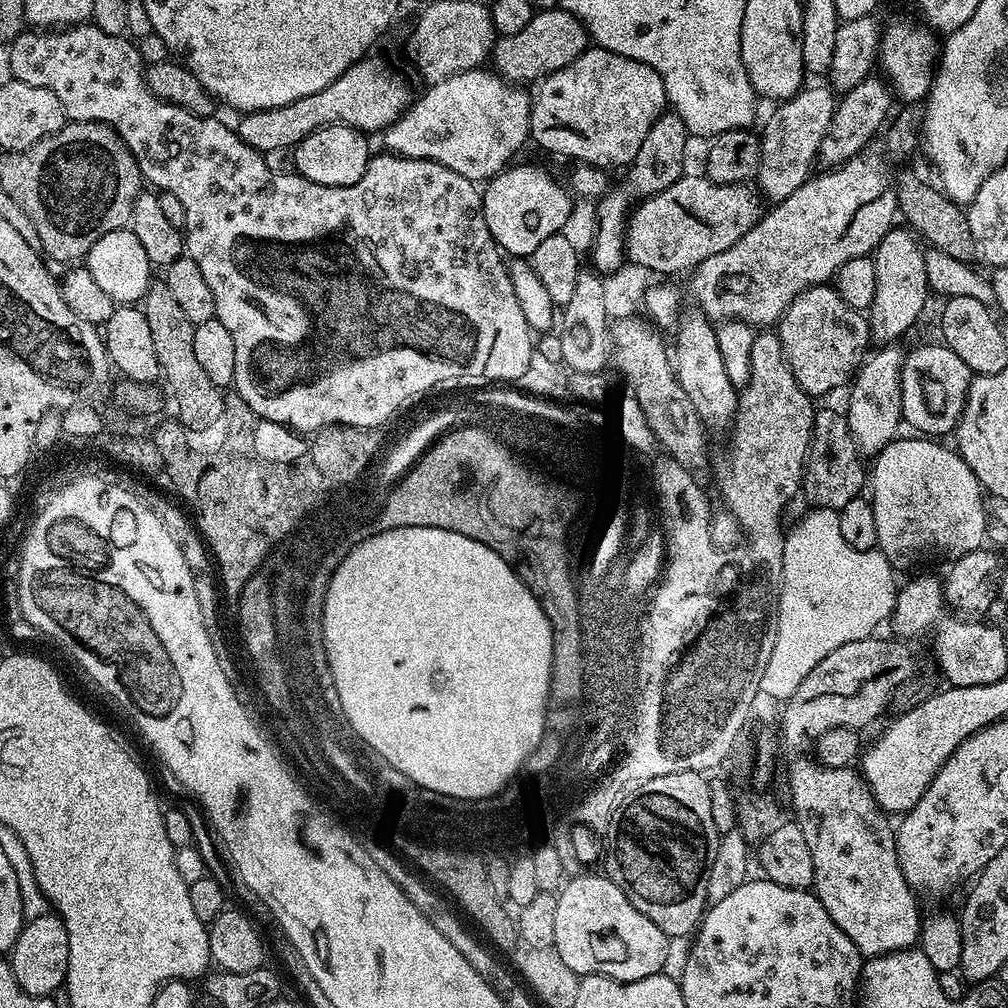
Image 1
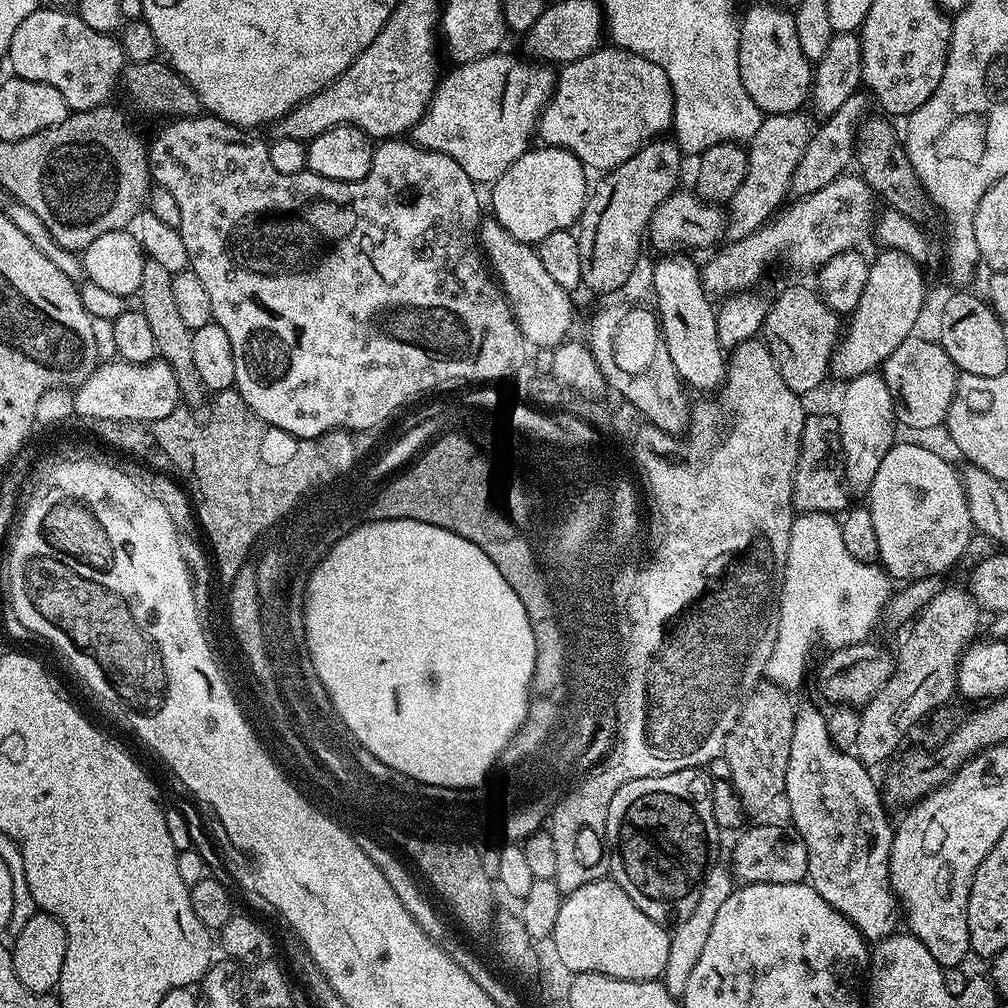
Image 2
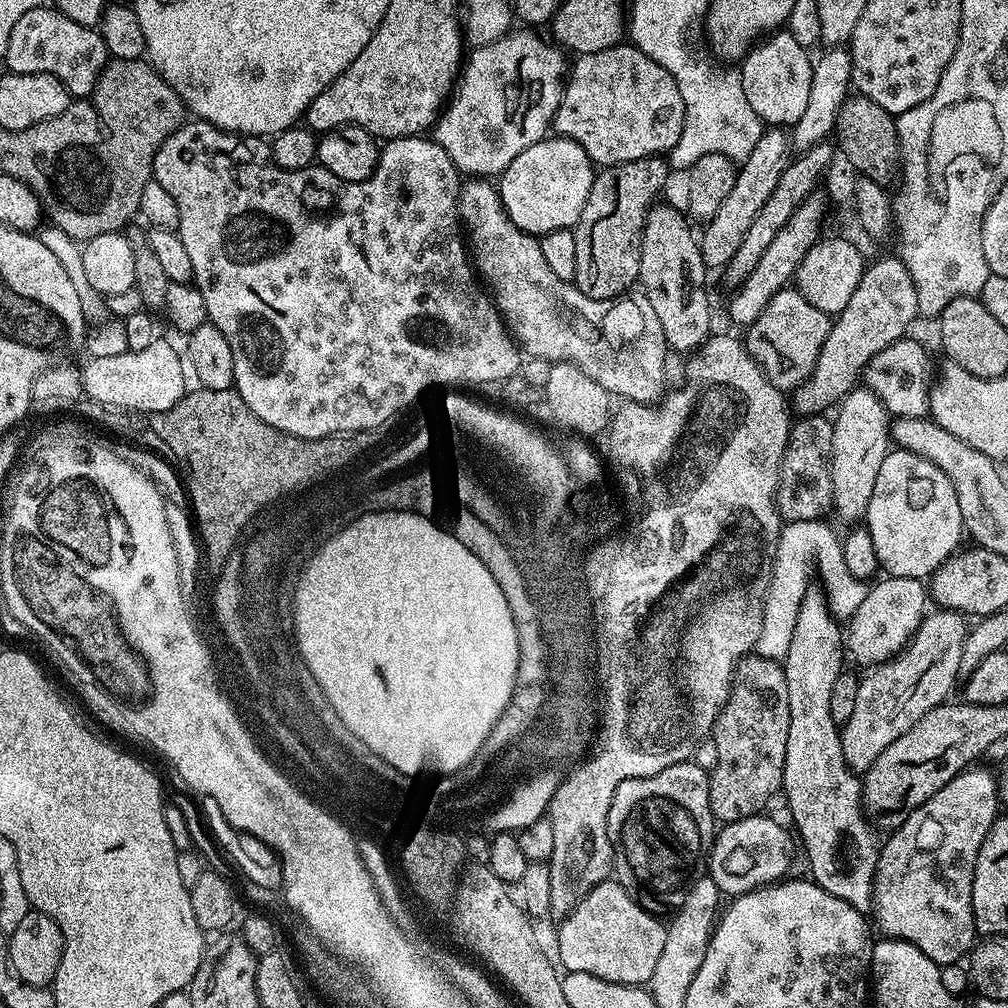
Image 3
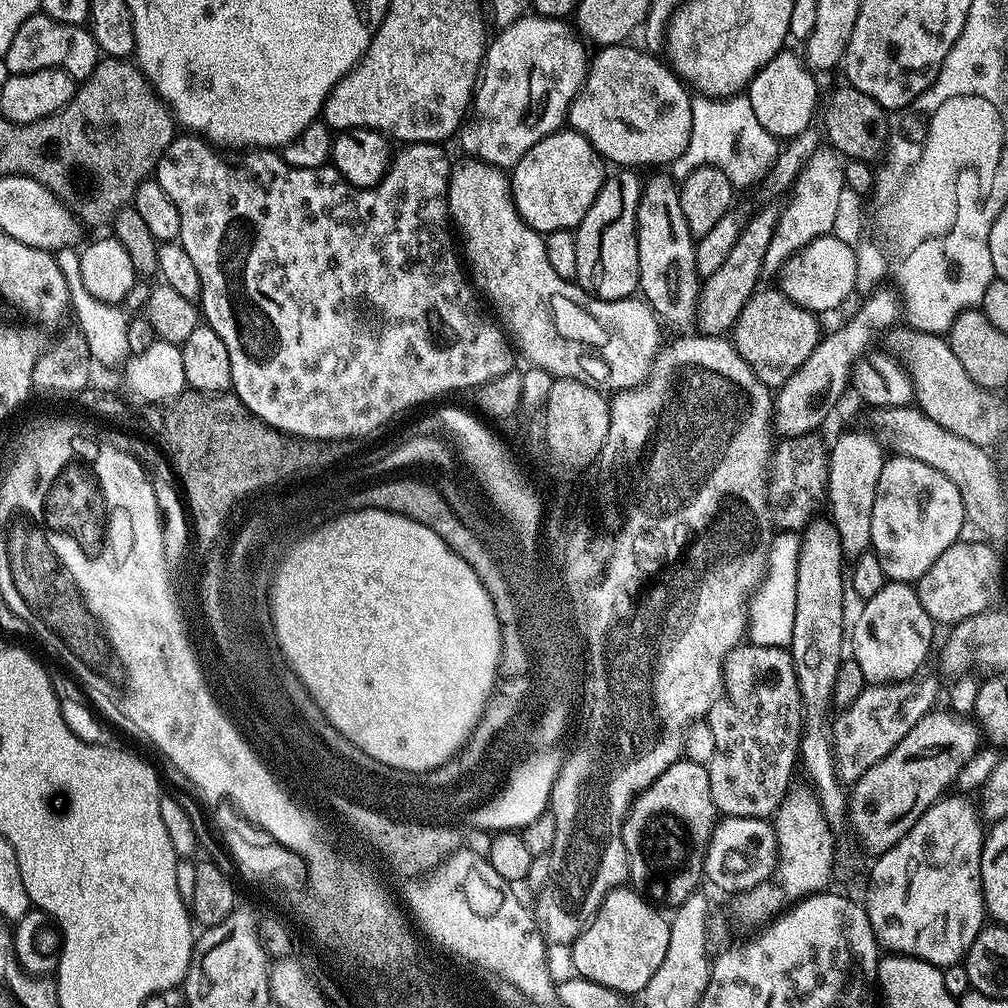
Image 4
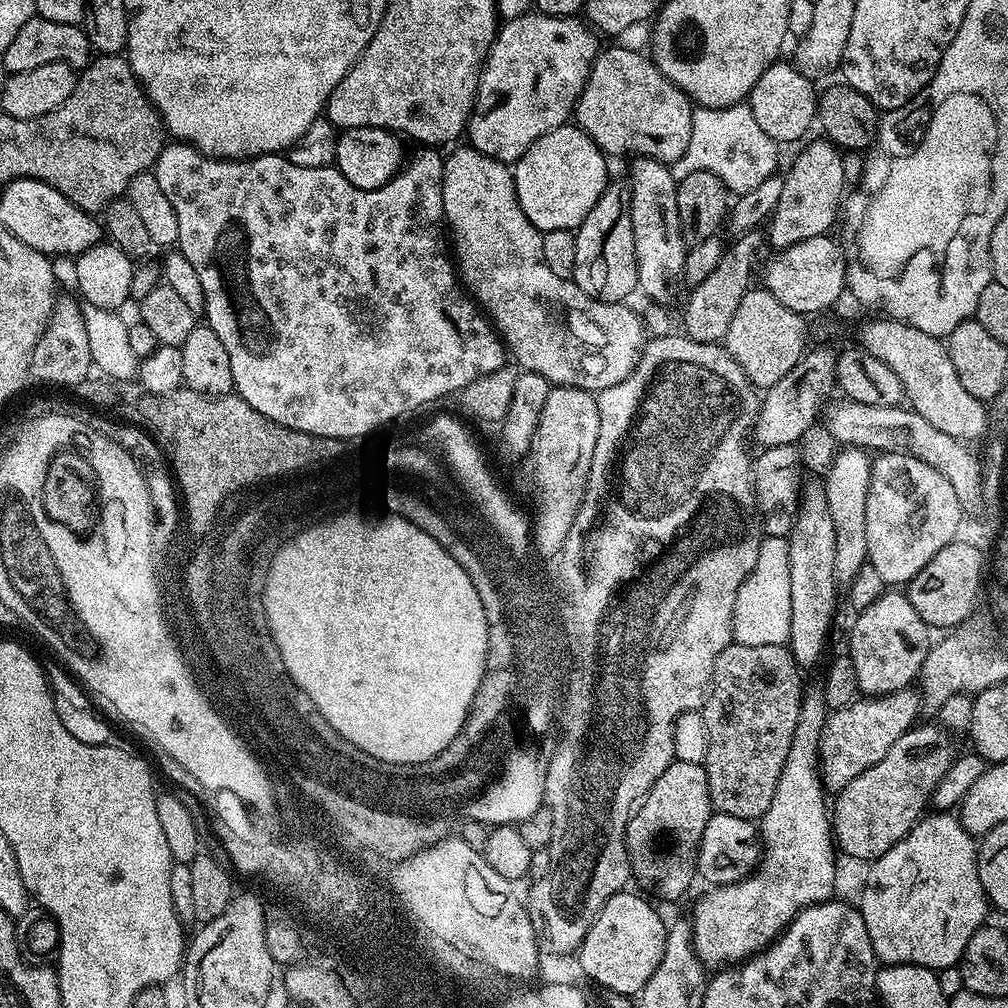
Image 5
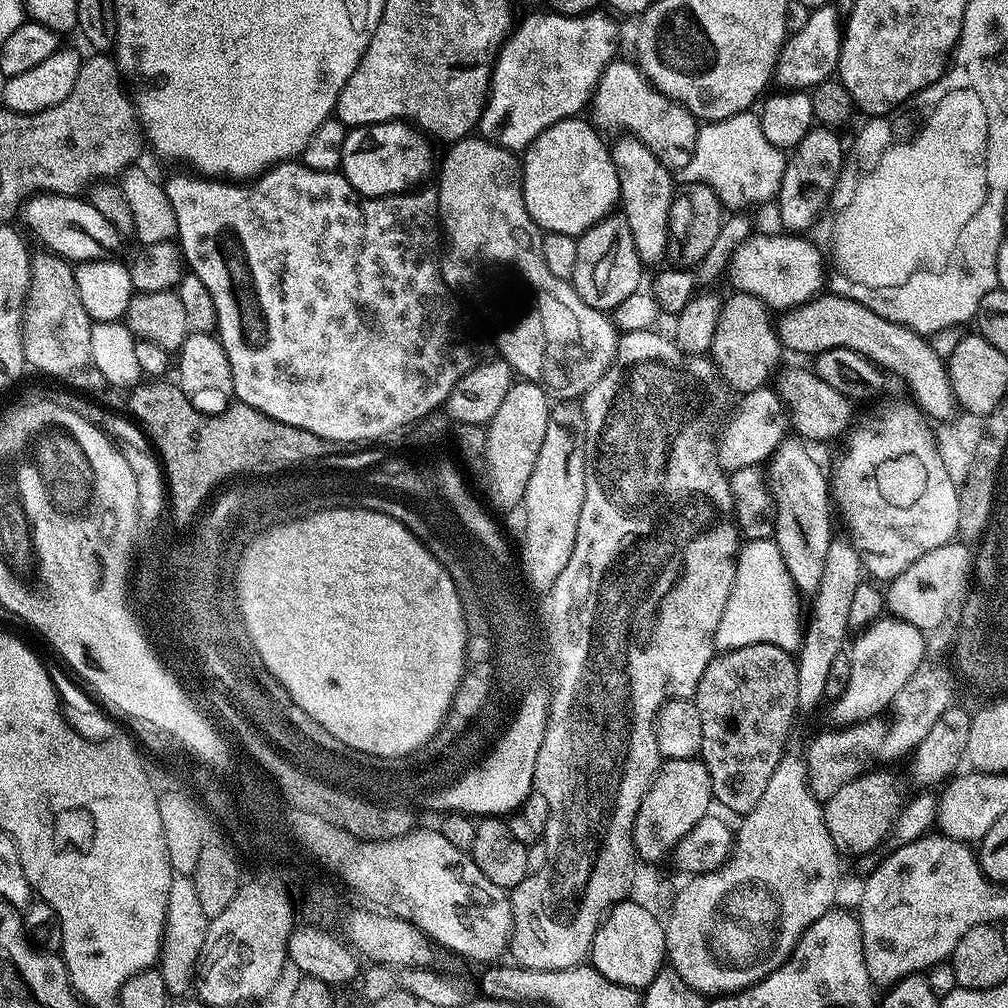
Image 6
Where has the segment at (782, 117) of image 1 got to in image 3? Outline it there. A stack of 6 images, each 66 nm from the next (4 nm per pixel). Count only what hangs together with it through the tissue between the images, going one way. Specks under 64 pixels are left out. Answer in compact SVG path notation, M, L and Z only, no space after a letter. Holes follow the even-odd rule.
M769 127L758 138L758 146L750 150L750 158L746 158L738 168L734 187L730 195L722 198L722 206L718 206L718 214L703 225L704 233L699 233L702 262L710 270L723 270L734 258L738 246L742 246L742 238L746 238L746 230L750 230L750 222L758 215L758 210L766 206L766 198L774 194L774 186L778 186L778 178L782 178L782 170L790 162L790 136L783 127Z

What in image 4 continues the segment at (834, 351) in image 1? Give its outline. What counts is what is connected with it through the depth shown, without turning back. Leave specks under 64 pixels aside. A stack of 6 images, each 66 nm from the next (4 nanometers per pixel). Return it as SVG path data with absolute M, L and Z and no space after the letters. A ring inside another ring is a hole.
M772 286L763 292L758 290L749 297L742 314L736 319L736 326L730 333L738 354L746 358L746 362L758 374L763 384L773 390L781 386L798 371L814 354L818 346L822 329L817 313L798 306L779 287Z

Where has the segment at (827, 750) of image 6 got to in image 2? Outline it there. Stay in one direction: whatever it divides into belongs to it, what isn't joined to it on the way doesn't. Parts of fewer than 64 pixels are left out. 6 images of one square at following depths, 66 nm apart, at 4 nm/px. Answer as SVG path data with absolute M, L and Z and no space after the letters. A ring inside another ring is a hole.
M945 586L940 593L934 595L934 598L930 598L919 615L911 621L912 629L909 630L908 637L901 642L900 653L898 651L895 653L896 669L892 671L892 677L874 694L871 702L859 709L858 742L854 754L862 763L869 766L882 763L923 716L930 715L951 696L957 695L956 667L960 664L961 652L977 639L976 631L980 628L980 615L982 609L967 587Z

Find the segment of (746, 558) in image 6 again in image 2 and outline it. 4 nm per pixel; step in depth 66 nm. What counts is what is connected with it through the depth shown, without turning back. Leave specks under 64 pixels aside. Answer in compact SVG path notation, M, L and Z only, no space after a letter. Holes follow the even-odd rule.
M833 513L797 515L792 521L790 550L778 589L776 641L764 676L785 690L798 687L816 639L828 650L865 643L893 592L893 581L879 563L867 564L846 550L839 519Z

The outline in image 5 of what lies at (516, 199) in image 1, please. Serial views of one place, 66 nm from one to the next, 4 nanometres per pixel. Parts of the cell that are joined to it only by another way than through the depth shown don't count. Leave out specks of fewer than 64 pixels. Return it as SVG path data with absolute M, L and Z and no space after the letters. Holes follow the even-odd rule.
M575 123L542 134L514 164L516 193L526 218L541 234L579 228L610 183L607 162L605 153Z

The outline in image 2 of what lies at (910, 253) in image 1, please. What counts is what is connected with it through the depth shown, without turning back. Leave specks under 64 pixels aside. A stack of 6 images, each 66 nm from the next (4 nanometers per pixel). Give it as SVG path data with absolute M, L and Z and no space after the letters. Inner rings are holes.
M885 248L883 250L877 251L878 254L875 257L871 257L868 273L866 274L866 290L862 290L862 298L858 298L858 306L850 314L849 322L846 324L846 331L841 335L839 344L836 345L834 354L832 355L832 366L830 369L831 375L833 377L837 376L840 379L840 382L847 382L858 378L862 374L867 372L875 372L877 369L883 365L886 358L890 358L890 354L894 354L894 350L898 350L898 346L902 346L902 342L906 342L906 338L910 335L913 335L917 331L916 323L920 320L920 311L924 308L924 274L926 274L925 269L919 264L916 264L913 258L907 257L906 254L900 253L896 249Z

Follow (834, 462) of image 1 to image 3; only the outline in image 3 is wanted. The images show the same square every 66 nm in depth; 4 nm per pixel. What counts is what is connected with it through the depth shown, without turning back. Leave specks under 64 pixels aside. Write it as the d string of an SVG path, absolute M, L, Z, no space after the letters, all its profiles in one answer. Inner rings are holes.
M827 415L800 416L793 423L792 436L784 451L780 467L780 486L776 491L776 504L785 521L810 522L824 520L834 505L832 481L833 421Z

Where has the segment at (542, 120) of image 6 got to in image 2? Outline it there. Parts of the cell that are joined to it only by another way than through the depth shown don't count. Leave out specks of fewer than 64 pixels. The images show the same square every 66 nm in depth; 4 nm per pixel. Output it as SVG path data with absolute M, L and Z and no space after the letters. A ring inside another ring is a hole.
M504 50L493 52L492 55L472 60L469 64L453 67L453 72L449 76L447 73L437 83L436 93L428 103L423 118L410 133L411 139L420 147L444 152L454 158L454 162L458 162L458 166L462 166L462 170L466 170L466 174L470 174L470 178L480 186L495 184L498 178L502 178L504 171L528 151L540 122L540 114L548 105L552 90L556 87L557 73L551 67L528 58L519 60L506 53Z

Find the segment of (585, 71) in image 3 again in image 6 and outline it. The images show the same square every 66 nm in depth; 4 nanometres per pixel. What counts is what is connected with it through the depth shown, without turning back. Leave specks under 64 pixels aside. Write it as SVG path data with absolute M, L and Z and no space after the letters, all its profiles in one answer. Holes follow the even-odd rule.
M617 58L606 66L590 101L590 120L601 133L624 133L642 142L670 170L690 162L696 145L698 121L692 113L666 94L659 92L631 59Z

